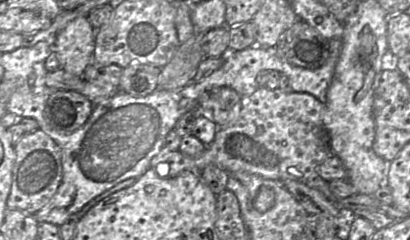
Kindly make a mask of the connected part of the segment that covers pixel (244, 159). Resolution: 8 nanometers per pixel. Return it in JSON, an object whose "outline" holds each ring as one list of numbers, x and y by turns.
{"outline":[[265,86,258,87,254,93,241,97,237,122,230,127,218,128,213,142,206,145,201,156,187,156,179,150,169,151,163,146,152,158,150,168,161,178,174,177,186,170,200,173,209,165,216,165,229,173,245,171,273,180,312,180,318,175,318,167,333,154,324,125,324,110,325,104,309,93,286,93,280,88,271,90]]}

